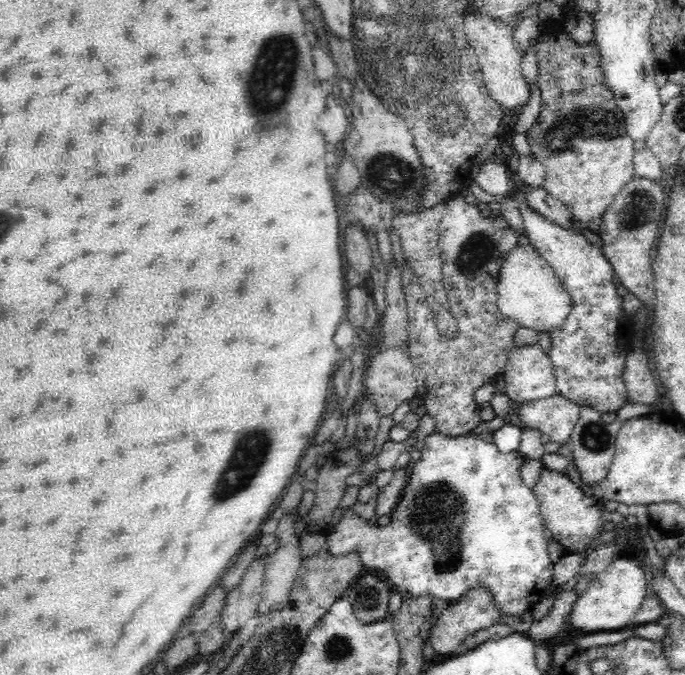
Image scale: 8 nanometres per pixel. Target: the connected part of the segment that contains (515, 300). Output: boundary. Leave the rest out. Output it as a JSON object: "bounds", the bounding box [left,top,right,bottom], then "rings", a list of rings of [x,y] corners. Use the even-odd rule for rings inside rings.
{"bounds":[498,246,572,332],"rings":[[[516,246],[498,272],[498,308],[508,324],[534,332],[554,332],[572,312],[572,298],[550,262],[532,246]]]}

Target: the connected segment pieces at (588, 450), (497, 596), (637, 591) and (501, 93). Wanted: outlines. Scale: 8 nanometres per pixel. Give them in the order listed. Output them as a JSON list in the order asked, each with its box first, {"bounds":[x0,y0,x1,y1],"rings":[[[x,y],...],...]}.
[{"bounds":[570,402,652,490],"rings":[[[628,402],[624,406],[624,410],[620,410],[616,422],[604,422],[600,412],[596,412],[594,408],[582,406],[580,420],[574,426],[574,432],[572,432],[572,438],[570,438],[570,450],[572,450],[572,458],[574,458],[574,464],[578,468],[580,480],[584,484],[584,490],[590,490],[588,486],[598,484],[610,472],[610,466],[614,464],[614,456],[616,456],[616,450],[618,450],[616,444],[618,444],[618,432],[622,430],[622,424],[626,424],[626,420],[638,420],[638,418],[650,416],[650,414],[652,414],[652,410],[646,404]]]},{"bounds":[326,432,556,616],"rings":[[[434,432],[426,438],[422,458],[408,468],[410,482],[392,512],[390,524],[372,526],[354,512],[346,512],[336,532],[326,532],[326,548],[334,558],[346,558],[348,552],[358,552],[364,566],[386,572],[400,596],[428,594],[452,604],[472,588],[486,588],[498,612],[504,616],[520,616],[548,594],[556,564],[548,554],[548,530],[542,520],[538,496],[524,484],[520,474],[524,460],[520,450],[504,454],[494,442],[484,442],[478,434],[446,436]]]},{"bounds":[568,550,648,632],"rings":[[[626,550],[620,552],[620,556],[594,580],[590,582],[588,590],[576,598],[576,604],[572,608],[572,614],[568,616],[568,622],[574,628],[596,632],[596,630],[620,630],[620,628],[630,628],[634,616],[638,614],[644,598],[648,596],[646,588],[646,568],[642,566],[638,556],[630,556]]]},{"bounds":[464,2,532,110],"rings":[[[470,2],[466,12],[468,12],[468,16],[464,20],[464,32],[466,32],[468,42],[474,46],[476,54],[478,54],[478,60],[480,60],[480,66],[484,72],[484,84],[486,84],[490,96],[510,110],[516,106],[526,106],[532,90],[530,90],[528,82],[524,82],[524,76],[522,76],[522,68],[520,68],[522,56],[516,50],[512,28],[506,28],[506,24],[500,24],[496,20],[492,22],[492,20],[480,16],[474,2]]]}]

